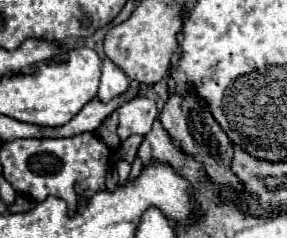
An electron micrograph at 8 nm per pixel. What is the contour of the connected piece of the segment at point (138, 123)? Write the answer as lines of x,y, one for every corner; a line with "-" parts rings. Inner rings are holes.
135,96
127,102
123,102
119,108
119,134
120,140
129,138
131,134
149,134
153,120
159,116
155,100
147,98
147,96

